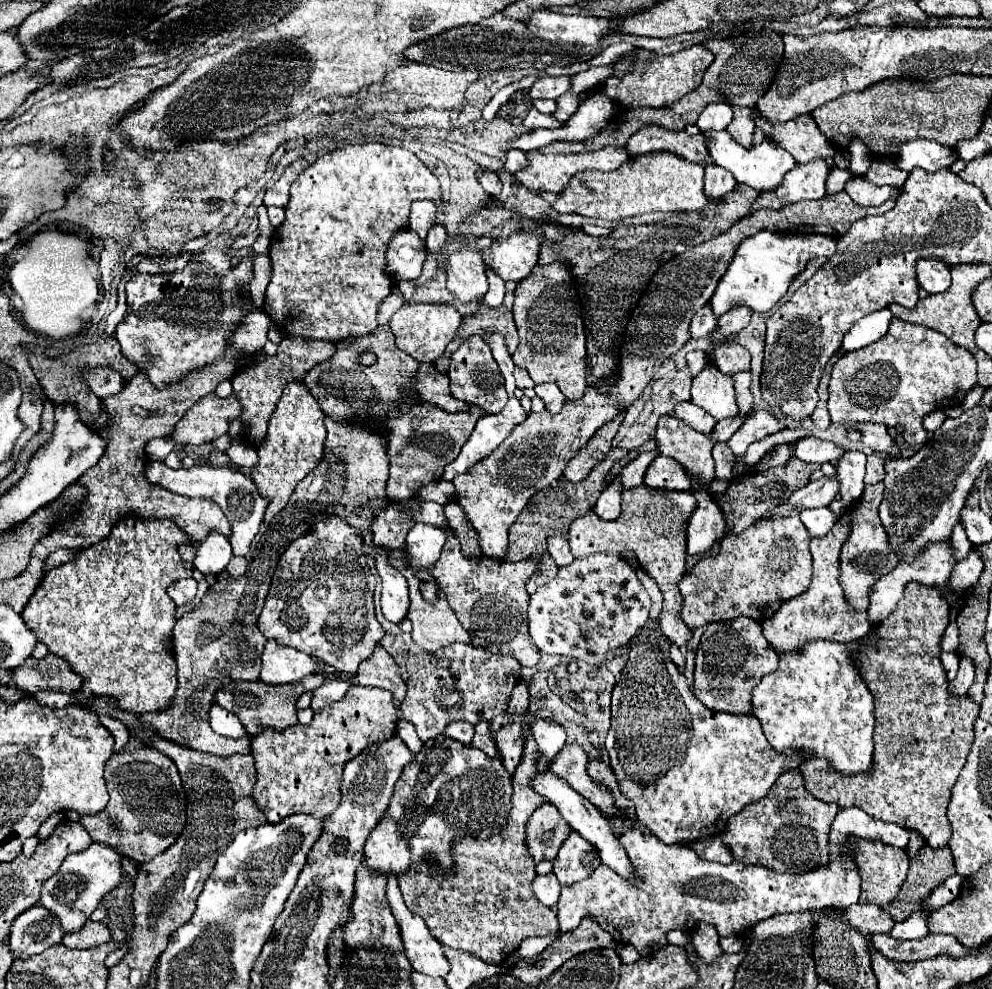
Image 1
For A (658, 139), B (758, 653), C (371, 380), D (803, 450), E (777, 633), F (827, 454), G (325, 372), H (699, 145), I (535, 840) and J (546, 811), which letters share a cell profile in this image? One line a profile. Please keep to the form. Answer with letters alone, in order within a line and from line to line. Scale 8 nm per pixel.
A H
B
C G
D F
E
I J

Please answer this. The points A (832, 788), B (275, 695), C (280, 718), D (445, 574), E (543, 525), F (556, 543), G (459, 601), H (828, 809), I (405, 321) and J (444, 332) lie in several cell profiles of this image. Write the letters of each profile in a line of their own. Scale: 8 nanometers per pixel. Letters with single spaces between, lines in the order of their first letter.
A
B C
D G
E
F
H
I J

